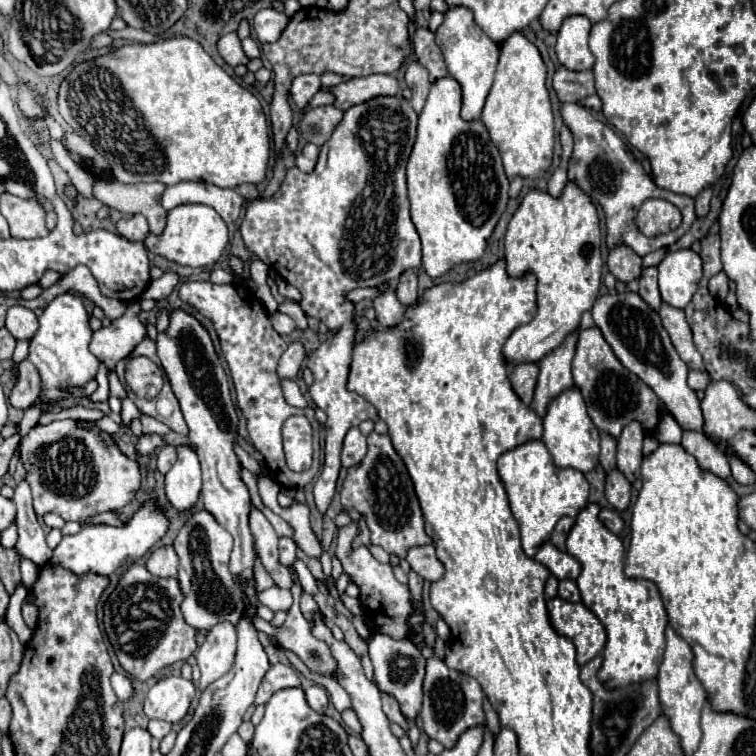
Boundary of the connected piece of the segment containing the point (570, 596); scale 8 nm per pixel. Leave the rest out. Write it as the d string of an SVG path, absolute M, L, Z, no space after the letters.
M560 580L558 596L564 600L570 600L570 602L580 602L580 590L574 580Z

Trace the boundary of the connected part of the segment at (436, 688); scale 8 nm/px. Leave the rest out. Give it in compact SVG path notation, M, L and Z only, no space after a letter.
M430 658L426 664L426 678L424 678L424 706L422 706L422 728L424 732L444 744L446 748L454 746L456 738L478 724L484 724L484 710L482 710L482 688L480 684L462 672L450 670L444 660Z

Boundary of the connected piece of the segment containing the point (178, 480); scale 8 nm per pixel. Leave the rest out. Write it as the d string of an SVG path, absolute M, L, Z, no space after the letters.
M180 444L176 446L178 460L172 470L166 474L166 496L174 508L192 508L200 498L202 476L200 476L200 462L196 452Z

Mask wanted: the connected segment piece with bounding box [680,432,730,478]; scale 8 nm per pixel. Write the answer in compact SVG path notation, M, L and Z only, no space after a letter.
M684 432L682 442L680 442L686 452L694 454L698 458L698 464L704 470L710 470L714 474L718 474L720 478L730 478L730 466L728 460L722 452L718 452L718 448L700 432Z

